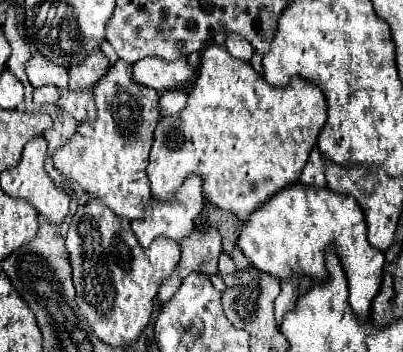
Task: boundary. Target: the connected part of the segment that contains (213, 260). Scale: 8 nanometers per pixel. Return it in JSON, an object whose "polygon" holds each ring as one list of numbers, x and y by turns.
{"polygon":[[205,229,205,231,191,231,187,239,183,239,181,245,181,261,175,267,175,271,159,285,159,301,169,301,175,291,179,289,181,281,193,273,201,271,205,275,217,273,217,257,221,253,221,235,217,229]]}

